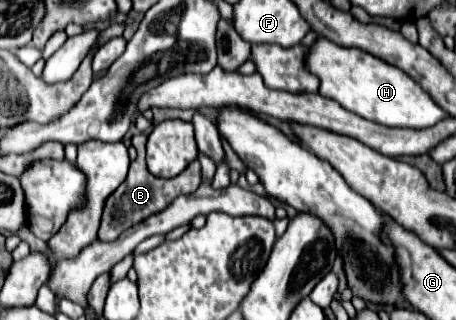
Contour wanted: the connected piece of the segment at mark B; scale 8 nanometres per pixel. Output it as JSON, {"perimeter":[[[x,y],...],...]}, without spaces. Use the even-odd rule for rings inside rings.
{"perimeter":[[[138,134],[132,138],[132,144],[134,148],[138,150],[138,156],[136,160],[130,164],[130,170],[128,170],[128,178],[118,186],[118,190],[114,190],[110,194],[110,198],[106,200],[106,206],[104,206],[104,214],[102,214],[102,224],[100,224],[100,230],[98,230],[98,240],[104,240],[104,242],[112,242],[116,240],[124,230],[128,230],[130,226],[136,226],[138,222],[146,220],[148,216],[156,214],[156,212],[162,212],[166,206],[170,206],[170,202],[174,202],[174,198],[182,196],[182,194],[192,194],[198,184],[200,184],[200,166],[188,166],[182,174],[178,174],[176,178],[172,180],[166,180],[166,178],[156,178],[148,172],[146,168],[146,158],[144,158],[144,148],[146,148],[146,136],[144,134]]]}

